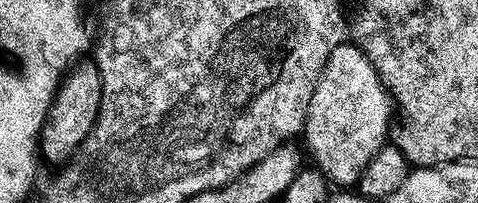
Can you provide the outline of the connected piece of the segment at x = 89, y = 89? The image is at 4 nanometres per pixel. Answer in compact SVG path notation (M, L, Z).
M80 61L63 76L55 99L47 111L41 136L41 155L44 160L63 165L74 156L80 145L95 128L101 109L101 73L93 61Z

